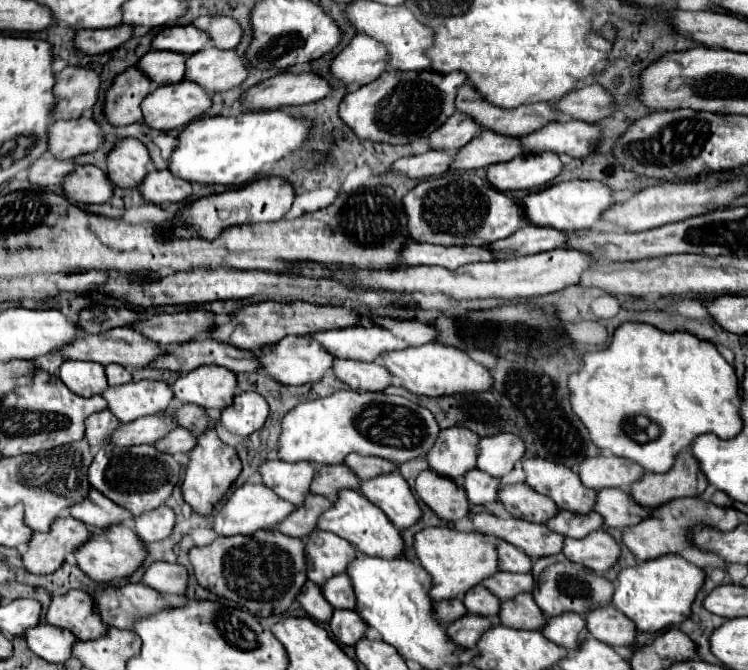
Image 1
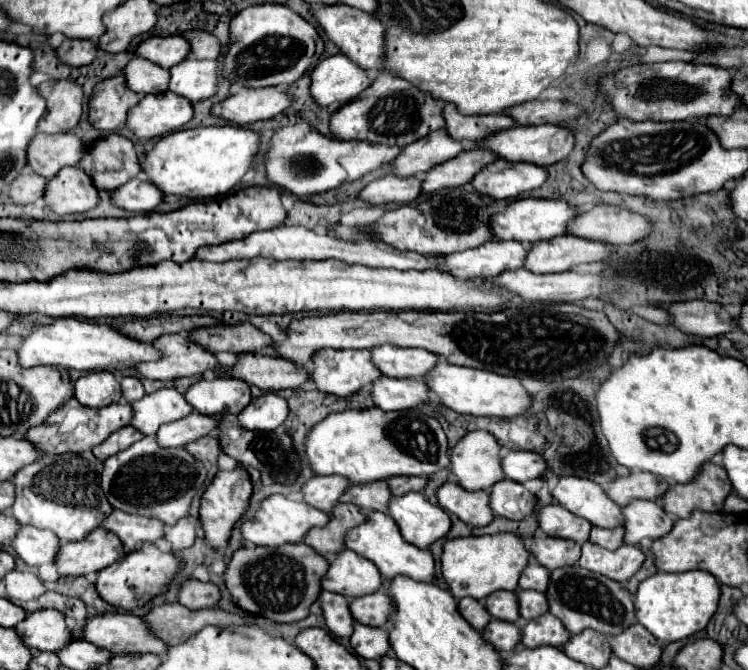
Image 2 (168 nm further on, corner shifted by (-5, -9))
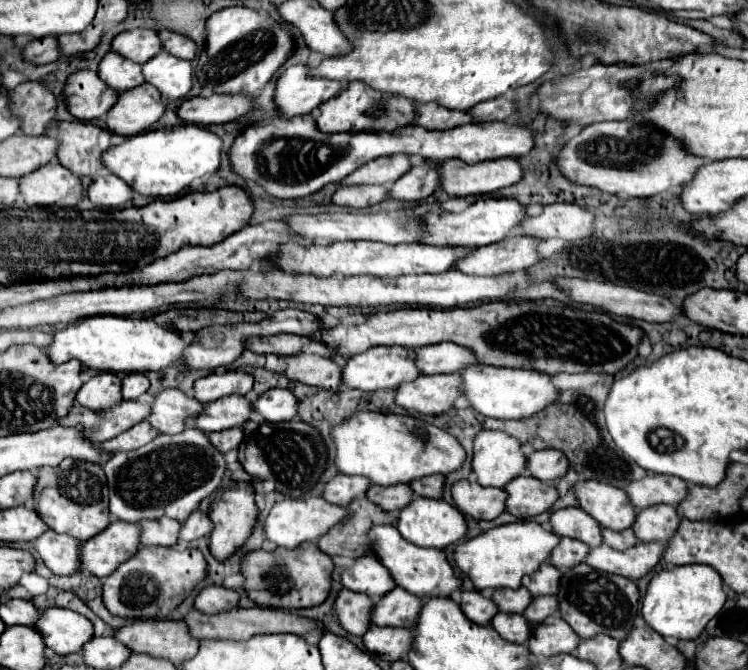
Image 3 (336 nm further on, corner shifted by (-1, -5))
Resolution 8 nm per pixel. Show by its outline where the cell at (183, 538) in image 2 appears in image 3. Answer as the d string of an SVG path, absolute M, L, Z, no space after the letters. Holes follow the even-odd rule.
M195 510L195 512L183 522L181 540L191 542L191 540L195 540L195 538L209 536L211 530L213 530L213 522L211 522L209 514L207 514L207 512L201 512L201 510Z

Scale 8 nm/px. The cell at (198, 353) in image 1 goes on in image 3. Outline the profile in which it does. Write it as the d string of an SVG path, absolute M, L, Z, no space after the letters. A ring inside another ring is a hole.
M297 354L285 356L287 370L283 372L287 378L325 388L325 390L341 390L341 366L333 358L323 358L317 354Z

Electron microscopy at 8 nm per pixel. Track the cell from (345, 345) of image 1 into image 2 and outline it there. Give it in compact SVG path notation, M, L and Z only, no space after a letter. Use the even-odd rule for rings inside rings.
M383 344L381 348L371 348L371 360L385 376L423 378L439 356L421 348L395 348L393 344Z

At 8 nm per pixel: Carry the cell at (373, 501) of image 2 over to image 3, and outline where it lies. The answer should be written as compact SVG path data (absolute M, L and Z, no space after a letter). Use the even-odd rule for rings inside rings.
M397 484L397 486L371 486L367 492L367 498L375 504L379 504L385 510L401 510L409 500L413 500L413 490L409 484Z

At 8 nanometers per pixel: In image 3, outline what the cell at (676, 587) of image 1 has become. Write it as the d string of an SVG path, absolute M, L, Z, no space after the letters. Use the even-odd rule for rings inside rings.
M689 564L661 570L659 574L655 574L653 580L649 582L641 612L645 622L651 628L655 628L661 636L693 640L703 632L707 622L723 608L725 600L727 596L719 572L705 564Z

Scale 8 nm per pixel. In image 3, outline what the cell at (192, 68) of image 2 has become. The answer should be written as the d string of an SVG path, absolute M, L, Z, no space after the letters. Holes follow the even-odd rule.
M159 52L143 64L145 82L153 84L167 100L181 100L191 90L193 68L187 60Z

